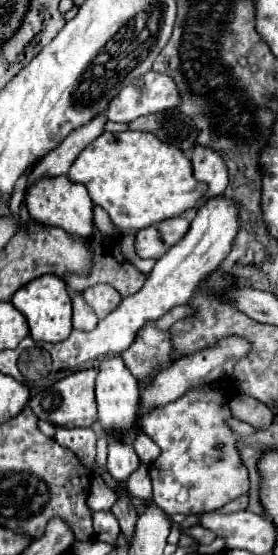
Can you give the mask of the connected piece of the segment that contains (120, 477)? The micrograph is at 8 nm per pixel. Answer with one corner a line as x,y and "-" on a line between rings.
110,442
108,444
108,472
114,480
126,482
128,476
138,468
140,460
134,452
134,446
128,442

